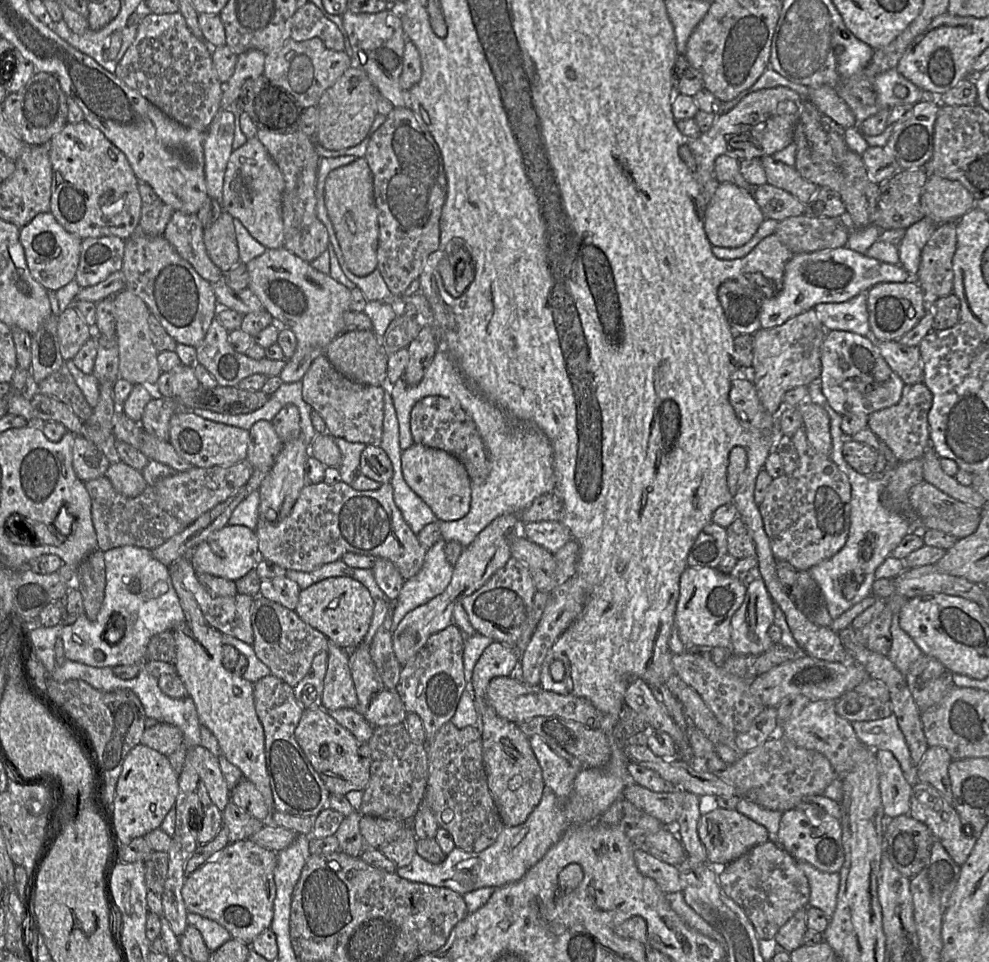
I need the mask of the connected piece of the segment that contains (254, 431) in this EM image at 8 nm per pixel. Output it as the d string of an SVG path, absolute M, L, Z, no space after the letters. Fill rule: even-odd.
M259 420L249 429L246 460L252 464L254 469L269 472L283 444L272 422Z

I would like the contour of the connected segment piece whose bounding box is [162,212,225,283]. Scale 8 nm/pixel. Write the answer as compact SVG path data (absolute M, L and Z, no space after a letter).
M174 212L162 235L206 281L215 283L225 275L207 255L197 214Z

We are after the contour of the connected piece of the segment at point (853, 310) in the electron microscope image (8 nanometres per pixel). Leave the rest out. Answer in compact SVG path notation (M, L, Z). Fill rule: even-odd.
M867 293L843 303L821 303L813 309L828 331L847 331L874 339L868 321Z

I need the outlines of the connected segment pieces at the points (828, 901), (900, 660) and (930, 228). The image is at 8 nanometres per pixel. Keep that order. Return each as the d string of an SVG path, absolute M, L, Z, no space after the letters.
M797 861L797 863L809 883L809 905L821 909L831 917L837 904L839 873L824 872L803 861Z
M894 616L892 619L890 632L892 644L887 653L887 657L905 676L911 665L923 654L923 652L915 644L913 639L901 629L897 616Z
M923 217L905 230L904 237L897 246L900 265L912 278L919 270L922 249L937 226L930 218Z

